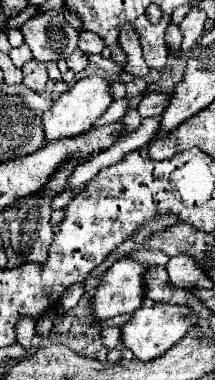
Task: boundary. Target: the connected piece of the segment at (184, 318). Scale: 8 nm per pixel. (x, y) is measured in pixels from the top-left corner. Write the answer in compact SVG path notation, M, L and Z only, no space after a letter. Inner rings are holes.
M144 302L132 318L122 326L122 342L134 352L138 360L152 360L160 356L162 352L170 350L194 324L198 322L196 312L190 312L186 306L174 306L174 304L162 304L162 302Z

